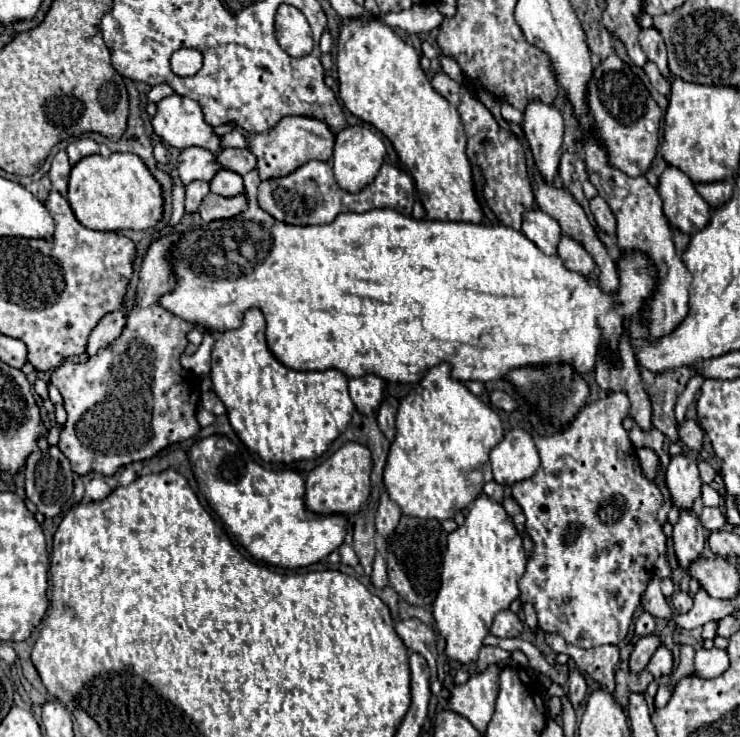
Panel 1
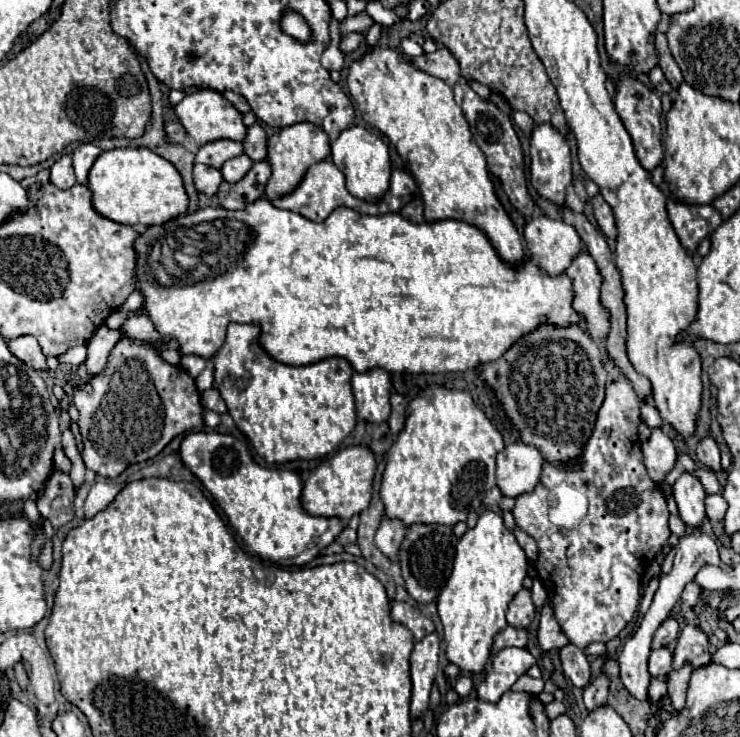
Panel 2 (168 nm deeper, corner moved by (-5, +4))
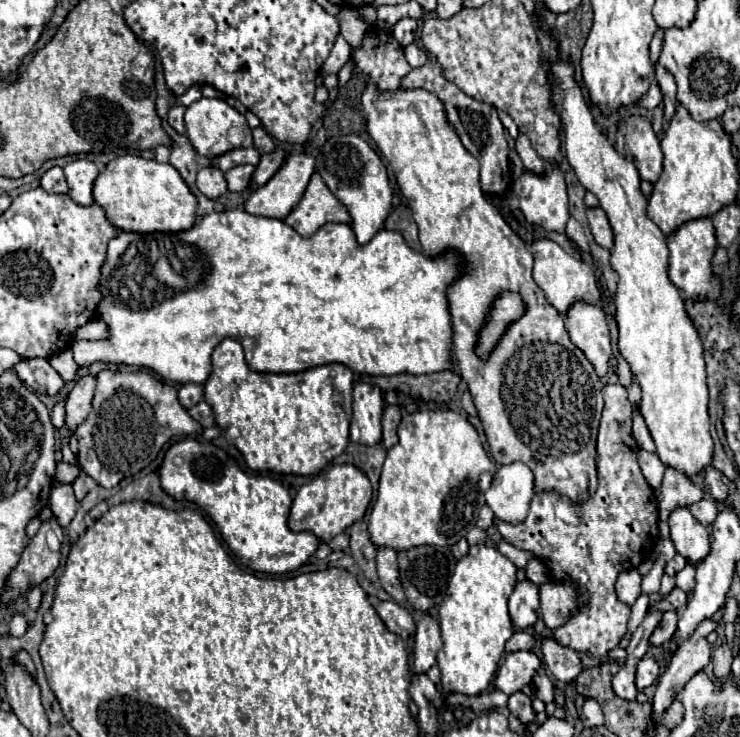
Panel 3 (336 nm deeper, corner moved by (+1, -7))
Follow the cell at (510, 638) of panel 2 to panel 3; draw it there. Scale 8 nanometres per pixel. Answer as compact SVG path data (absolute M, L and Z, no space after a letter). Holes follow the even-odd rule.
M516 631L512 637L510 637L510 641L506 643L506 651L508 653L512 653L512 651L520 651L520 649L532 649L536 645L536 639L530 635L530 633L526 633L526 631Z

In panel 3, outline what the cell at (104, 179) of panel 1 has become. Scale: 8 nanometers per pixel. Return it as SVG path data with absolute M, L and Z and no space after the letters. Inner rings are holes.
M122 155L110 161L94 183L94 199L118 229L136 233L186 231L194 225L198 209L198 199L170 163L144 159L140 155Z

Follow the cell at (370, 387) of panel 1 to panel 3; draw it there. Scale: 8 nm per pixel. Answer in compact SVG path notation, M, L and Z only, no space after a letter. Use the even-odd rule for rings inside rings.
M358 381L354 385L354 413L350 421L350 439L362 445L378 445L382 435L382 393L376 385Z

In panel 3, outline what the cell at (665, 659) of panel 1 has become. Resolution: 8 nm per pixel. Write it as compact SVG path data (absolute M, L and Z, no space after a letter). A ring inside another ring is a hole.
M640 659L640 663L636 663L636 687L638 691L650 687L652 683L658 681L658 665L654 659Z

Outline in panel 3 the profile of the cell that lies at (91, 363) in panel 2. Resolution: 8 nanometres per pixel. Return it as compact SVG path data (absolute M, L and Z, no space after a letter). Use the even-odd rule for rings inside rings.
M80 377L76 385L72 387L68 399L66 399L66 427L74 433L80 423L88 417L92 409L92 397L94 397L96 377Z

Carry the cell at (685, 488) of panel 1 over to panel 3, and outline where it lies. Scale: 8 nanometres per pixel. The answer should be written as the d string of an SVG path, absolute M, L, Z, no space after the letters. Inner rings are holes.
M678 507L670 515L668 523L670 539L682 557L700 563L710 553L710 535L706 527L686 507Z

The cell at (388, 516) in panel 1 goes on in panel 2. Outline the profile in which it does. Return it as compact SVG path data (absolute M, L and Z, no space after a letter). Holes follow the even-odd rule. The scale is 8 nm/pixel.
M388 516L382 518L382 524L376 532L374 542L392 562L396 562L396 558L398 558L398 546L404 538L404 532L406 532L406 526L402 524L402 520L388 518Z

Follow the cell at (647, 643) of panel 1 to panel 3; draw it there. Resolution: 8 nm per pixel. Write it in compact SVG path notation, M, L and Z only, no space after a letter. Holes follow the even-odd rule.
M666 611L666 613L662 615L658 627L654 629L654 633L652 633L652 637L650 637L650 643L656 645L656 647L666 645L666 643L672 639L674 631L676 631L676 623L678 623L678 615L676 615L674 611Z

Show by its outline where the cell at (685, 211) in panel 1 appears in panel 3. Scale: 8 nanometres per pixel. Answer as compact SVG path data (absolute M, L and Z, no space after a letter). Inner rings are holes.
M708 217L688 221L674 235L668 237L668 249L670 249L668 277L684 293L684 297L710 299L710 301L716 301L720 297L722 287L716 273L712 271L712 257L716 253L716 247L718 243L714 237L714 225Z

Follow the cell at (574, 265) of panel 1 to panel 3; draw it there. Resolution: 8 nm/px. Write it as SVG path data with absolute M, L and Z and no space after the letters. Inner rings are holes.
M578 301L566 313L564 323L570 333L570 341L586 355L586 359L594 365L596 373L604 377L608 373L612 349L608 323L602 307Z

